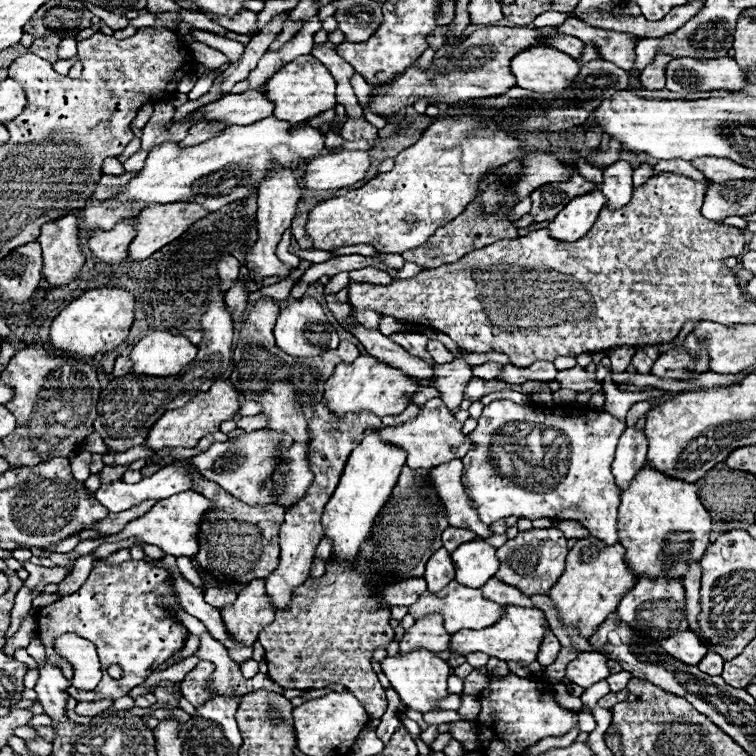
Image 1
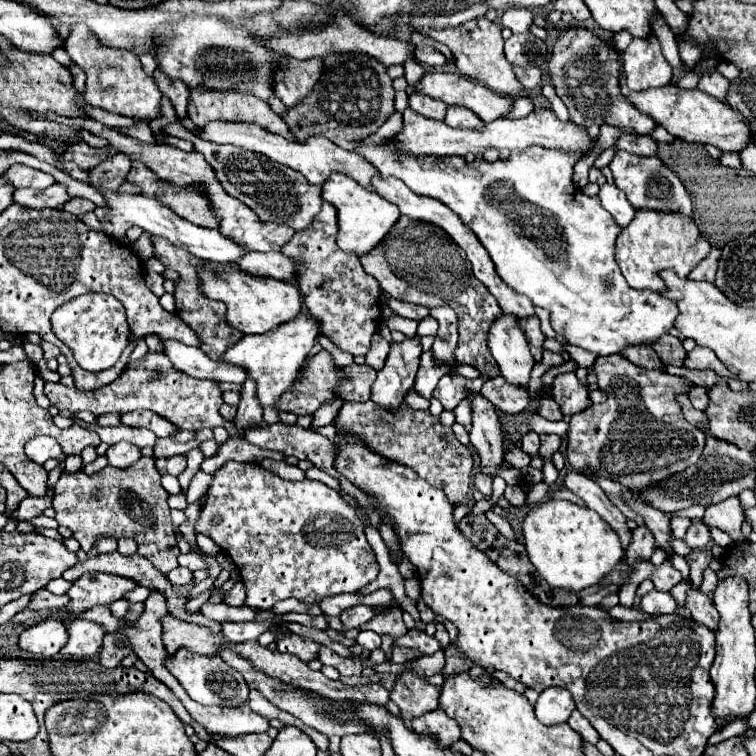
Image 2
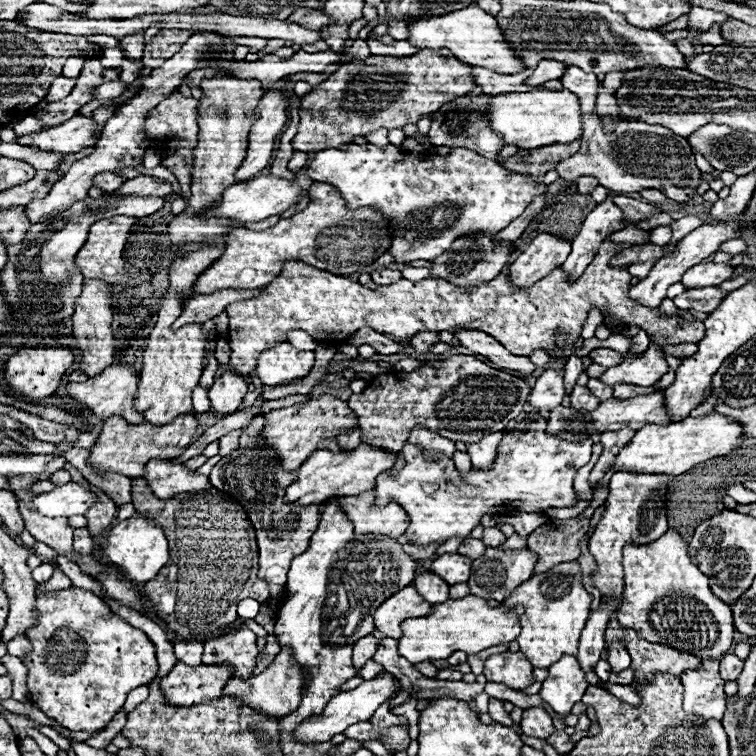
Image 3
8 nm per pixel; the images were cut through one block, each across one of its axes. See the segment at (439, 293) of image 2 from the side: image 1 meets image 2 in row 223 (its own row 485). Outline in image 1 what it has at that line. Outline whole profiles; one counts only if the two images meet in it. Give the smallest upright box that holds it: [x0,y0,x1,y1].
[258,466,448,718]

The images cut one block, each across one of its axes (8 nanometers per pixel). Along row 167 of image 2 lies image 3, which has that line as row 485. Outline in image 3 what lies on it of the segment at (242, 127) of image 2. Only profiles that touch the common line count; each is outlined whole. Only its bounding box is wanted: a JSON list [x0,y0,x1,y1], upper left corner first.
[284,446,394,506]

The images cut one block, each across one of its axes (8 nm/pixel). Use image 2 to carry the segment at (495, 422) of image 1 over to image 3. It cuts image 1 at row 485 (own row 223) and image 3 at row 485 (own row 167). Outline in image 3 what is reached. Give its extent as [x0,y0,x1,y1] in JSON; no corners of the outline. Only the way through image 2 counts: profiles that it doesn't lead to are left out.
[374,414,594,548]

